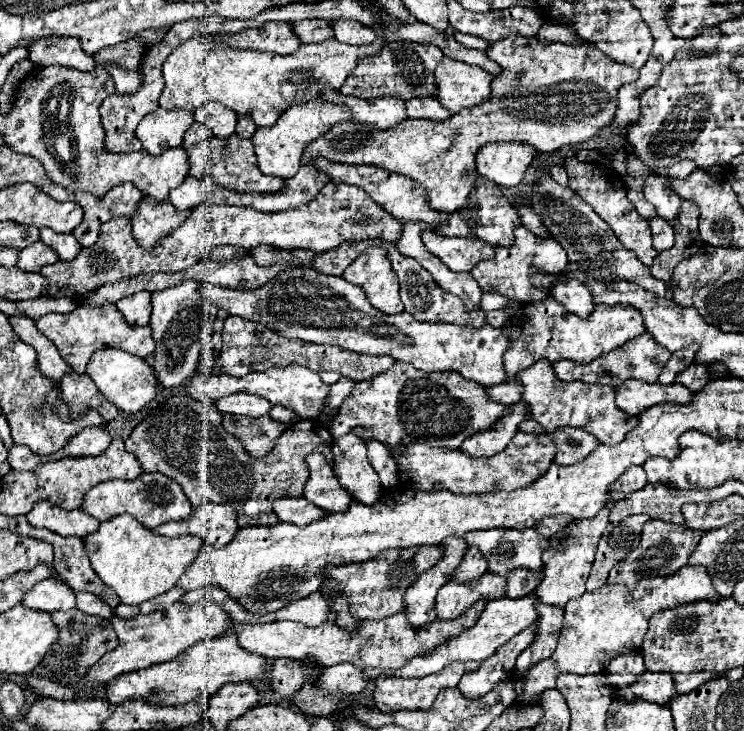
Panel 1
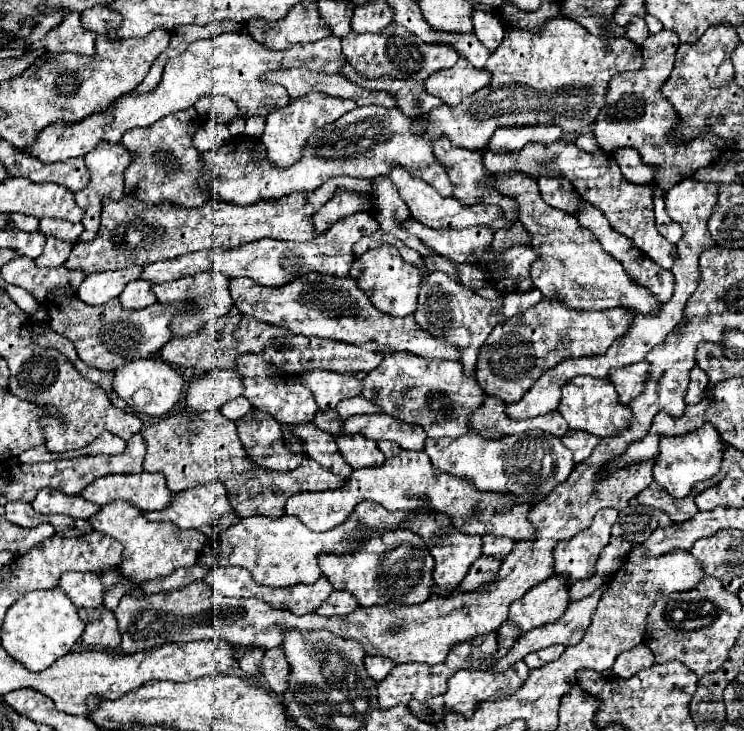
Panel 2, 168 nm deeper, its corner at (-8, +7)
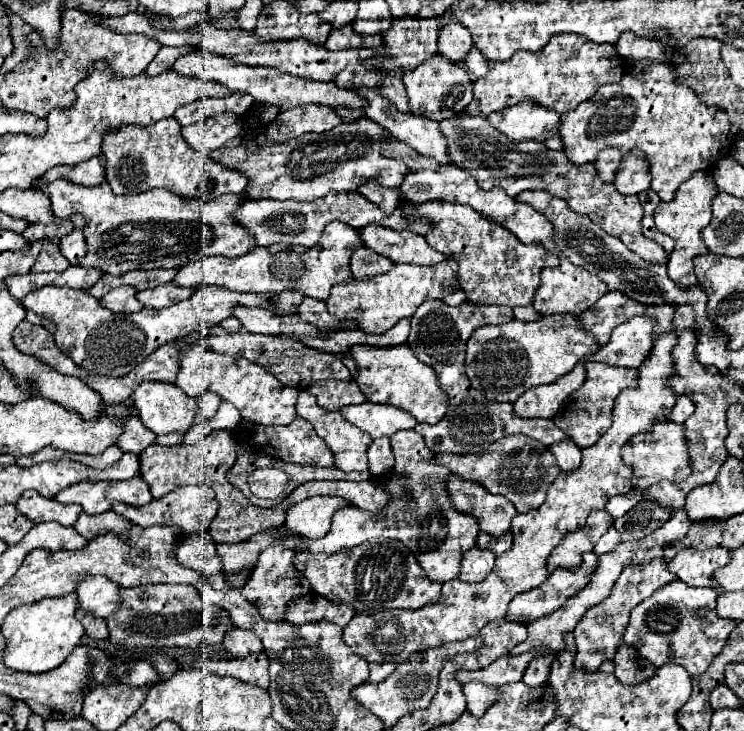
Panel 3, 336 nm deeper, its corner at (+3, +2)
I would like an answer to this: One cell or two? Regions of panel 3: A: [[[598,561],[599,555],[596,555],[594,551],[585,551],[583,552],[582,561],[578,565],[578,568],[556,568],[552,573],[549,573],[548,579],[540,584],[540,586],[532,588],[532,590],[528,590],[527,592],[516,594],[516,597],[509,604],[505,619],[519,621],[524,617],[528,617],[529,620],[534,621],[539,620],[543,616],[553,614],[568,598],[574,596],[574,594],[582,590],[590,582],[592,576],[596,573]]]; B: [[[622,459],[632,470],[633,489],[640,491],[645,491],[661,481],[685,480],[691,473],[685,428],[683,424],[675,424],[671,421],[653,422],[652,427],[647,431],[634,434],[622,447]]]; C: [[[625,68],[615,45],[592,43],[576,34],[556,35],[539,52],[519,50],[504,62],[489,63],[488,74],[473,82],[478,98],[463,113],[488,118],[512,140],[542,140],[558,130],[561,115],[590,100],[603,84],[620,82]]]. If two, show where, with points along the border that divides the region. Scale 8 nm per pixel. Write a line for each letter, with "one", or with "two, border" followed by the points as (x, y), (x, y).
A: one
B: one
C: two, border (560, 115), (553, 109), (532, 99), (523, 99), (514, 105), (495, 111), (488, 118)

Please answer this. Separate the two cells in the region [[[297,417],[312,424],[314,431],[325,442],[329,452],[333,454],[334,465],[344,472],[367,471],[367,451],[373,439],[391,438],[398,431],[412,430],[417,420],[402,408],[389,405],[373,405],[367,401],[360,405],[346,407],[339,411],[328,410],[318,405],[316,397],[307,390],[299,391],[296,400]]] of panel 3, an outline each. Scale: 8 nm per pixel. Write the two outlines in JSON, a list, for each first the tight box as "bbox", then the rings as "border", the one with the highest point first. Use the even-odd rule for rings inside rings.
[{"bbox":[296,389,373,473],"border":[[[308,389],[299,391],[296,400],[296,414],[297,417],[303,418],[312,424],[316,434],[328,446],[329,452],[333,454],[333,466],[347,473],[352,471],[367,471],[367,451],[373,441],[373,438],[369,434],[344,419],[340,411],[322,408],[322,406],[318,405],[316,397],[308,392]]]},{"bbox":[339,401,417,439],"border":[[[367,401],[360,405],[339,410],[342,417],[363,430],[373,439],[391,438],[398,431],[412,430],[417,420],[402,408],[373,405]]]}]

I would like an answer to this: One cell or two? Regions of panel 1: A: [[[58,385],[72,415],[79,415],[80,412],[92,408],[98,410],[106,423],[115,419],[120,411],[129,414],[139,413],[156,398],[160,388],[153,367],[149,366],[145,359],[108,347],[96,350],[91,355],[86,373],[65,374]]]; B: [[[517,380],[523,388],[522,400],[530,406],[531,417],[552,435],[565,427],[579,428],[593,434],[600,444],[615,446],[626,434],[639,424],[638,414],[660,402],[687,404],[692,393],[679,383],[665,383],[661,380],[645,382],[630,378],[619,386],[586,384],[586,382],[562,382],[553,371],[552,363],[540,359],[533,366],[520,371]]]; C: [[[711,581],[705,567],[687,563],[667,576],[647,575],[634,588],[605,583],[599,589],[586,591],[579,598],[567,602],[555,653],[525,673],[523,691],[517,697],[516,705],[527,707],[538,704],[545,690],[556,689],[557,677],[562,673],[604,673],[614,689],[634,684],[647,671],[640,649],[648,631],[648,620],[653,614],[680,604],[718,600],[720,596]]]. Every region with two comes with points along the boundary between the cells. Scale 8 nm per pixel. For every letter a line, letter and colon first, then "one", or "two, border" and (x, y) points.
A: two, border (86, 372), (98, 391), (119, 411)
B: two, border (615, 387), (614, 402), (630, 415), (637, 417)
C: two, border (639, 651), (616, 655), (605, 666), (604, 672)

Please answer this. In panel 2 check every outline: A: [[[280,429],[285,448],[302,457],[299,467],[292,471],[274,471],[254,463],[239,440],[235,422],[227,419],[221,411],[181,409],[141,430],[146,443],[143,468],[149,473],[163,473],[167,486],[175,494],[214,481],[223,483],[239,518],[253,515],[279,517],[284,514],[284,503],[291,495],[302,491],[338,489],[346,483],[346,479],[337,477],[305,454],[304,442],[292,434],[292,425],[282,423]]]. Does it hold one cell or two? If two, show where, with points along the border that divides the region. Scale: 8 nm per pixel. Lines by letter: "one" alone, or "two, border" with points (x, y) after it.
A: one

